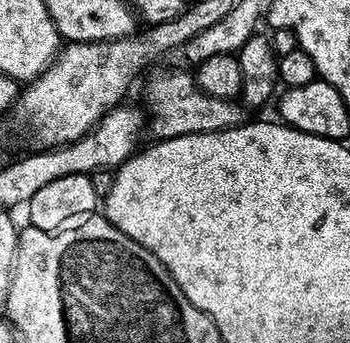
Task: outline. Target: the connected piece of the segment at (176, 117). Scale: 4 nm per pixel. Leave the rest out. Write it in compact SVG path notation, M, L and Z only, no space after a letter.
M174 69L178 71L162 71L154 75L146 83L146 107L148 112L148 131L154 134L155 140L171 139L181 135L195 135L196 133L212 133L213 131L227 131L230 127L240 127L247 122L248 115L241 102L233 99L221 99L220 97L208 97L198 87L198 82L193 74L186 69Z

